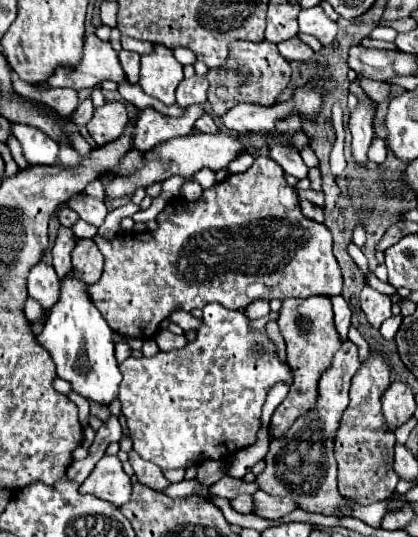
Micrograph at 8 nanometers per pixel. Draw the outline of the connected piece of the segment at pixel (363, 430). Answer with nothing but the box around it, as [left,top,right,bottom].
[336,352,398,504]

